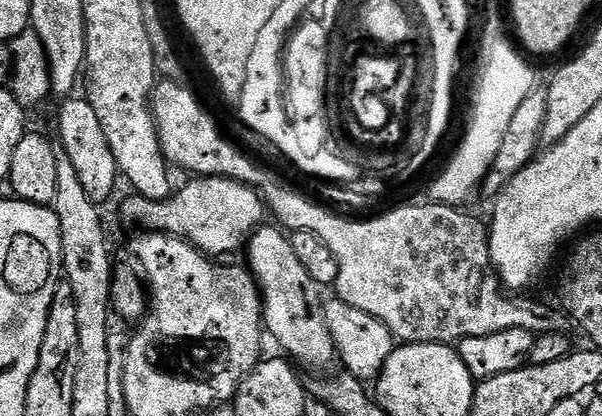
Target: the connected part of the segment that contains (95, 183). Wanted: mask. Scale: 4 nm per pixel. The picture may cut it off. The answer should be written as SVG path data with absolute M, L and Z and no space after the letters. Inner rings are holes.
M66 98L61 101L62 109L58 112L58 134L56 140L63 144L65 153L68 154L69 161L72 162L73 169L76 170L80 183L84 186L84 192L92 203L97 206L104 205L106 199L114 192L118 180L120 184L120 173L116 166L116 158L112 158L112 150L108 147L108 138L104 138L104 130L100 127L100 121L96 119L96 110L84 98Z

